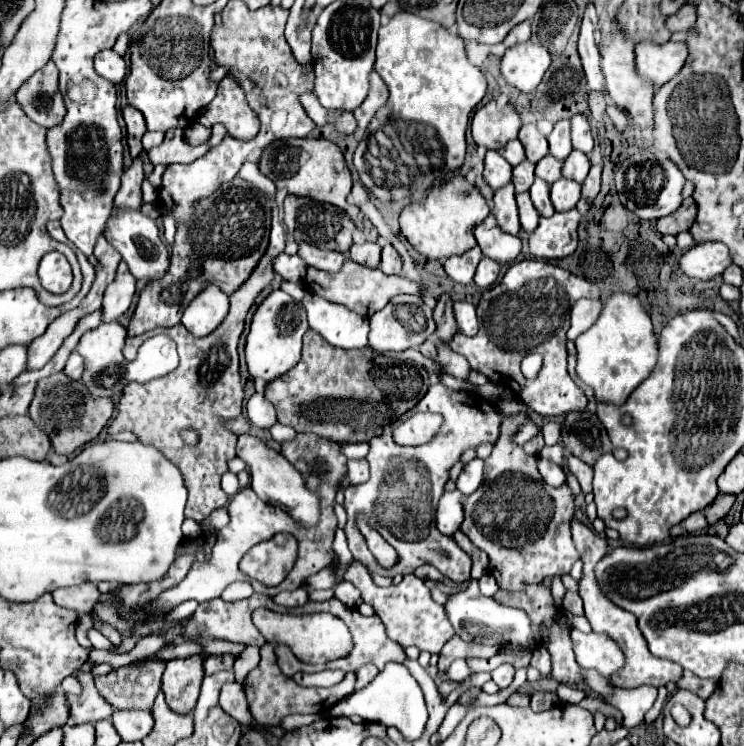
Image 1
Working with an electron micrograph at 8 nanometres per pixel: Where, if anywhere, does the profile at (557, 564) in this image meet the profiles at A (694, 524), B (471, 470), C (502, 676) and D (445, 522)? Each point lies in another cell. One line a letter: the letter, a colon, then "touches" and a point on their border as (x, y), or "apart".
A: apart
B: touches (481, 483)
C: apart
D: touches (463, 512)

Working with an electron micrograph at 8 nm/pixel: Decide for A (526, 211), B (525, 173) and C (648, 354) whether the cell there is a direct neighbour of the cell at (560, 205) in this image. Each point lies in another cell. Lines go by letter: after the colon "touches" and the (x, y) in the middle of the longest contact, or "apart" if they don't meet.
A: apart
B: apart
C: apart

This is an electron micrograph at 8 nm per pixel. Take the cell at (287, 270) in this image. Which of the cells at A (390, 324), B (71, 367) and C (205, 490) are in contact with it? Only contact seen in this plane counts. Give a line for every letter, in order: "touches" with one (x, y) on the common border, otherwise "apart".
A: apart
B: apart
C: touches (273, 258)

